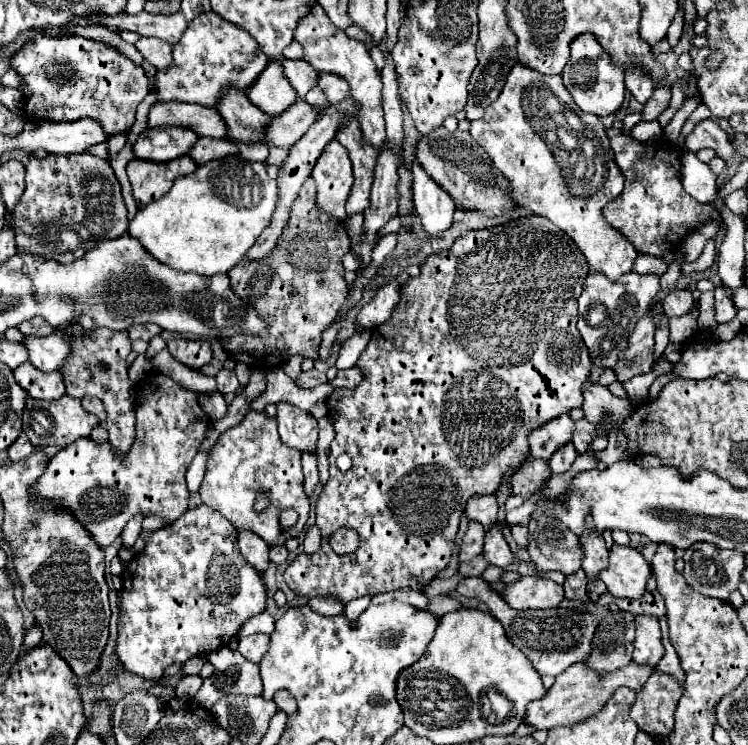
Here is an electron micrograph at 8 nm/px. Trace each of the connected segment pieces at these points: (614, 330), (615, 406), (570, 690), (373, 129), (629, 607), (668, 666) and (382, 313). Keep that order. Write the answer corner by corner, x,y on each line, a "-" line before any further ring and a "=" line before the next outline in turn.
590,273
584,281
584,291
578,297
578,331
590,351
590,359
596,367
614,367
618,363
618,353
626,349
634,325
646,313
648,305
660,291
660,275
648,273
626,273
624,277
610,281
602,273
=
586,385
584,387
584,403
582,403
582,411
584,411
584,419
590,423
598,423
604,413
604,409
612,409
614,411
614,419
620,421
624,415
628,415
634,409
634,403
628,399
620,399
614,397
604,385
=
574,663
570,665
562,675
556,677
554,685
546,691
546,695
538,701
532,701
530,707
526,707
526,715
524,715
524,725
532,727
532,729
554,729
554,727
562,727
562,725
574,725
578,721
584,721
586,717
598,713
602,709
602,705
610,699
610,695
614,693
616,687
630,687
634,691
640,691
642,685
646,683
646,679
654,673
652,667
640,667
636,663
630,663
628,667
618,669
616,673
610,675
598,675
594,671
590,671
584,663
=
314,3
314,9
302,17
298,23
298,29
294,33
294,39
304,47
304,59
314,65
318,71
328,71
334,75
340,75
350,85
350,97
358,105
358,121
362,129
362,139
368,141
374,149
382,151
386,133
384,133
384,113
382,113
382,75
376,69
374,61
370,59
370,53
362,41
354,41
346,37
344,31
340,31
324,13
324,9
=
658,591
646,592
640,599
616,598
616,604
624,611
634,614
649,614
661,618
666,613
664,598
=
666,617
660,619
660,627
662,627
662,643
666,647
666,655
662,657
662,661
658,663
658,671
664,671
668,675
674,675
674,679
680,681
680,687
684,687
684,673
682,673
682,667
680,667
680,661
678,661
678,653
674,651
674,647
670,645
668,641
668,625
666,625
=
400,283
384,285
372,301
362,307
362,311
358,313
358,319
356,319
358,325
362,325
366,329
374,329
390,319
394,307
400,301

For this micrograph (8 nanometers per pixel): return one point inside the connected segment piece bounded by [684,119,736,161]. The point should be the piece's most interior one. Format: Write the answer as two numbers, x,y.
707,133

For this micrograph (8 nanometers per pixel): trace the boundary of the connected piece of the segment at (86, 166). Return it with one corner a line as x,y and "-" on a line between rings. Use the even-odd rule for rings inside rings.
50,153
44,159
30,157
26,165
26,191
14,207
14,225
18,249
66,263
66,253
74,253
82,245
86,245
88,253
100,241
124,235
128,229
128,213
120,183
106,159
88,153
-
42,235
52,235
52,241
42,241

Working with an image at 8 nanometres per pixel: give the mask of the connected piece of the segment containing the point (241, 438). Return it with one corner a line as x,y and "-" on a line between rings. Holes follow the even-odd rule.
250,409
246,417
238,425
224,431
212,447
206,475
200,485
202,503
222,513
236,527
236,531
250,529
268,545
284,545
286,539
298,537
300,531
304,531
310,511
310,499
304,491
300,459
302,455
296,449
290,449
280,441
276,419
-
258,493
266,493
266,497
270,497
270,505
262,509
262,513
254,511
-
286,509
294,509
298,513
298,521
290,529
280,525
280,513

